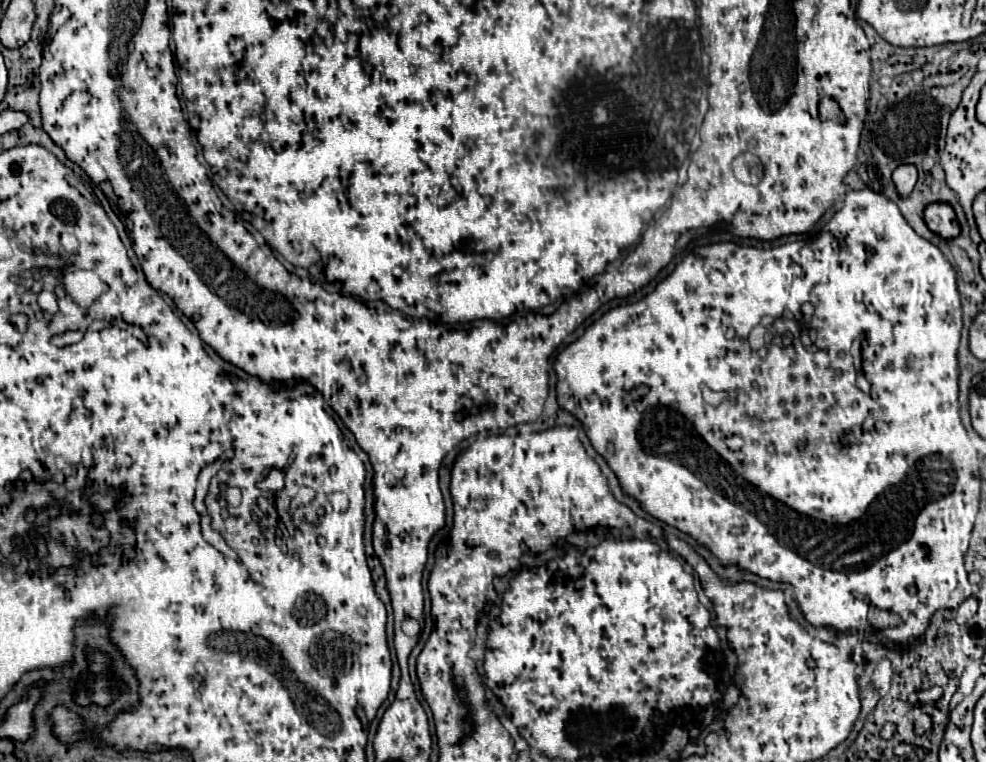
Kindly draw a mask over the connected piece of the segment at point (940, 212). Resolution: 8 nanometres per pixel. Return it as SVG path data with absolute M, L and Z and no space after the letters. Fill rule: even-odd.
M935 202L925 208L925 224L929 226L931 232L935 232L937 236L941 236L945 240L955 238L961 232L955 210L943 202Z

